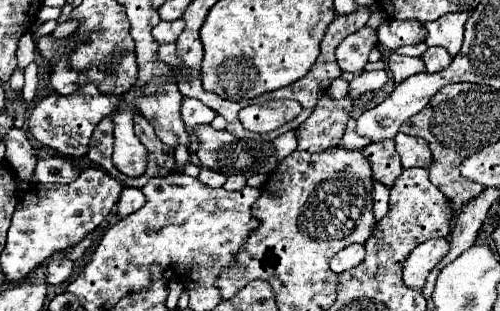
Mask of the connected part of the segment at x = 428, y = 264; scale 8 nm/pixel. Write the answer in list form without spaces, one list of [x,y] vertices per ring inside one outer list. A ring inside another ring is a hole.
[[[436,238],[420,244],[404,262],[404,284],[412,290],[422,290],[428,274],[448,254],[448,250],[450,242],[446,238]]]

